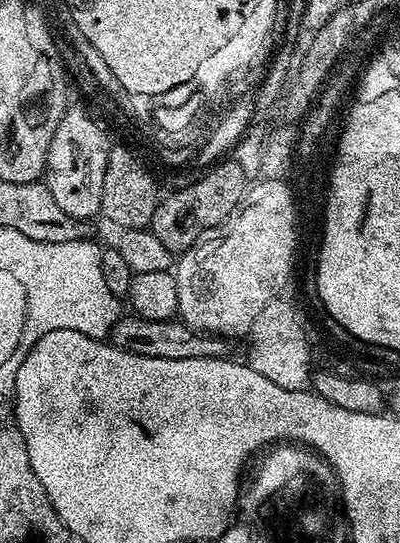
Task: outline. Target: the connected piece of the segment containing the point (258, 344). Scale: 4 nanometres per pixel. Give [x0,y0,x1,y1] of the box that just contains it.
[247,302,312,391]

